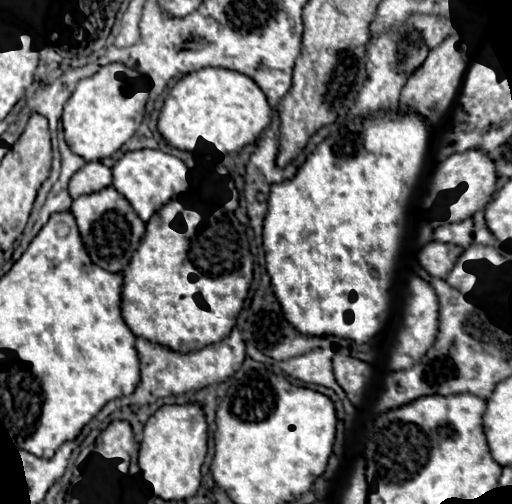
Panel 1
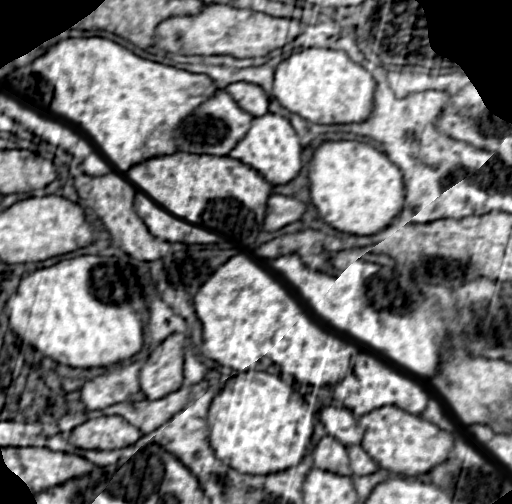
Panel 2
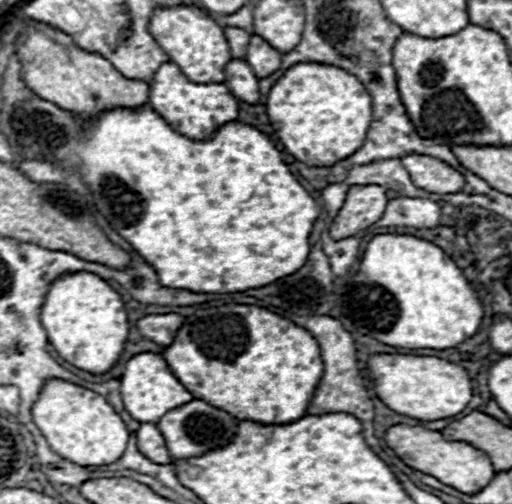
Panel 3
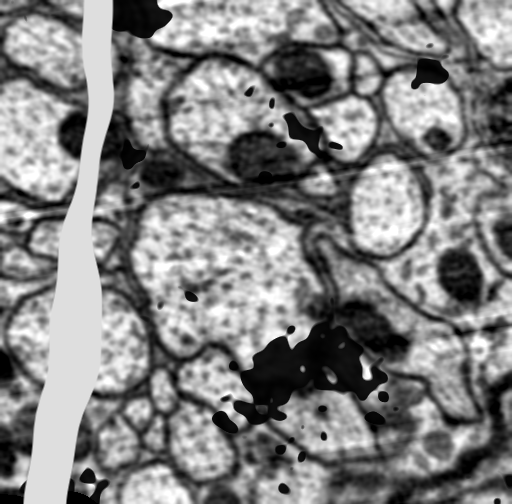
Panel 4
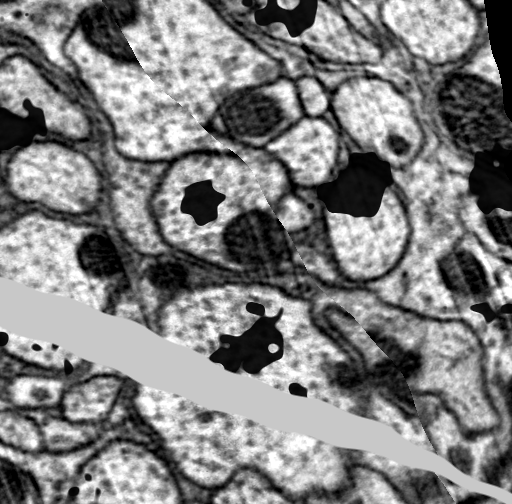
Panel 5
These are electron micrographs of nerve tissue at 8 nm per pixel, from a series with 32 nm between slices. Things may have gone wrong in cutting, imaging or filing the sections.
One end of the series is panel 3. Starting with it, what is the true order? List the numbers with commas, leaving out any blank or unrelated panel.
3, 2, 1, 5, 4

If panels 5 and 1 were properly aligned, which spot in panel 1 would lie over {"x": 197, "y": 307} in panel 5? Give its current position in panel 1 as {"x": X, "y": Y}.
{"x": 298, "y": 301}

